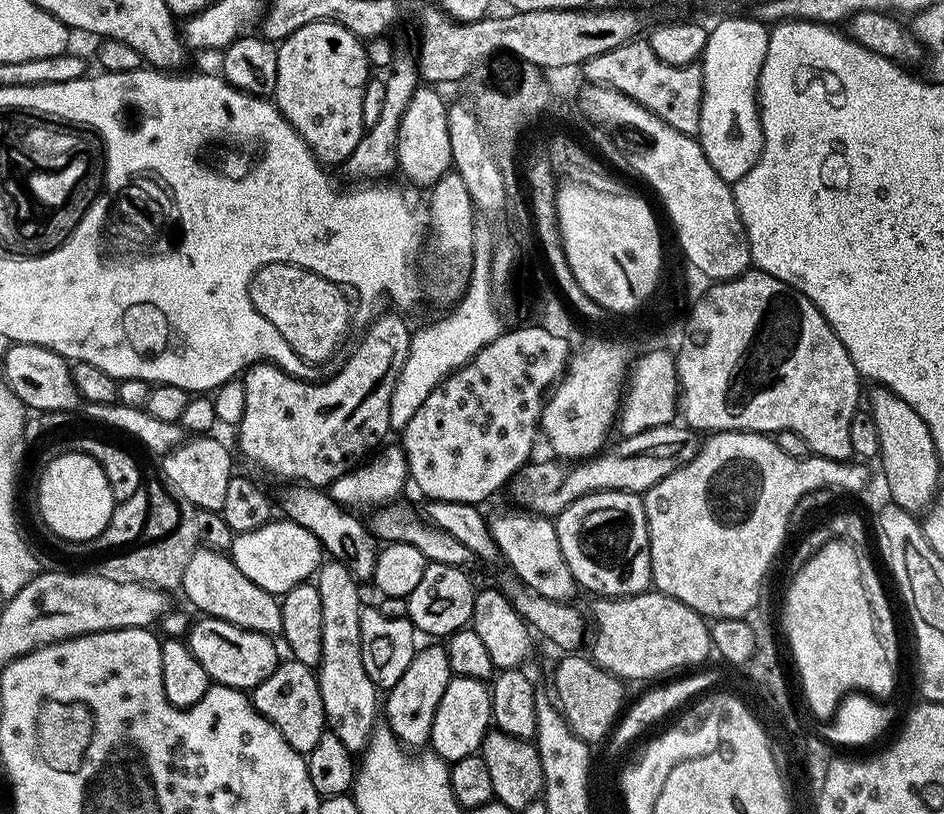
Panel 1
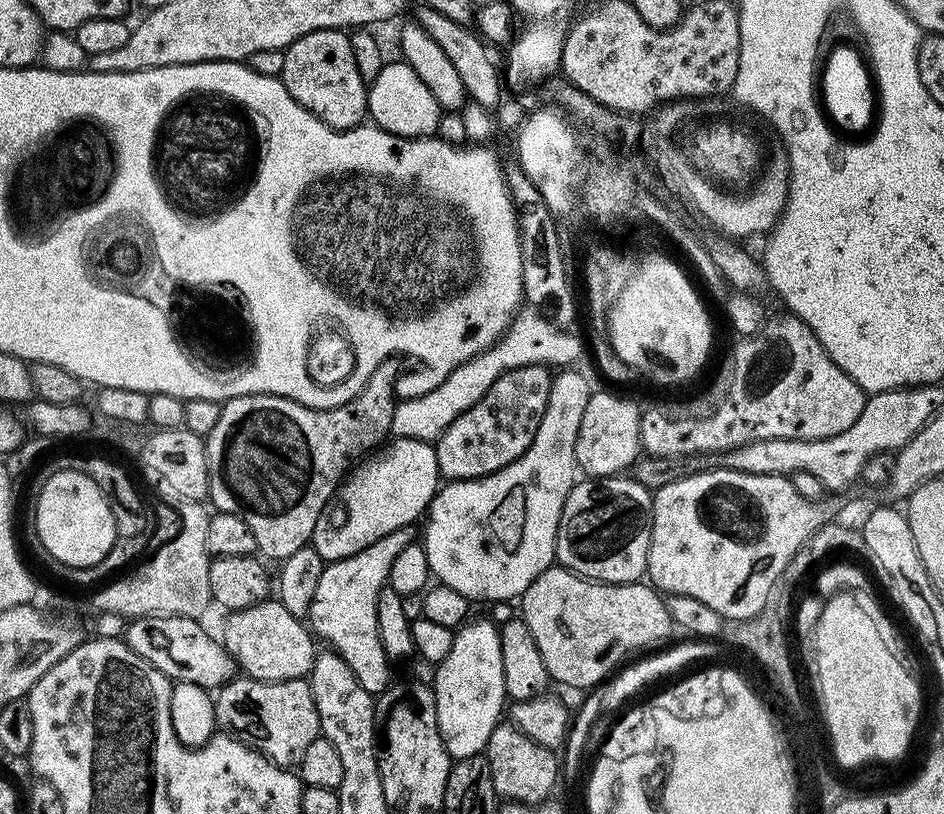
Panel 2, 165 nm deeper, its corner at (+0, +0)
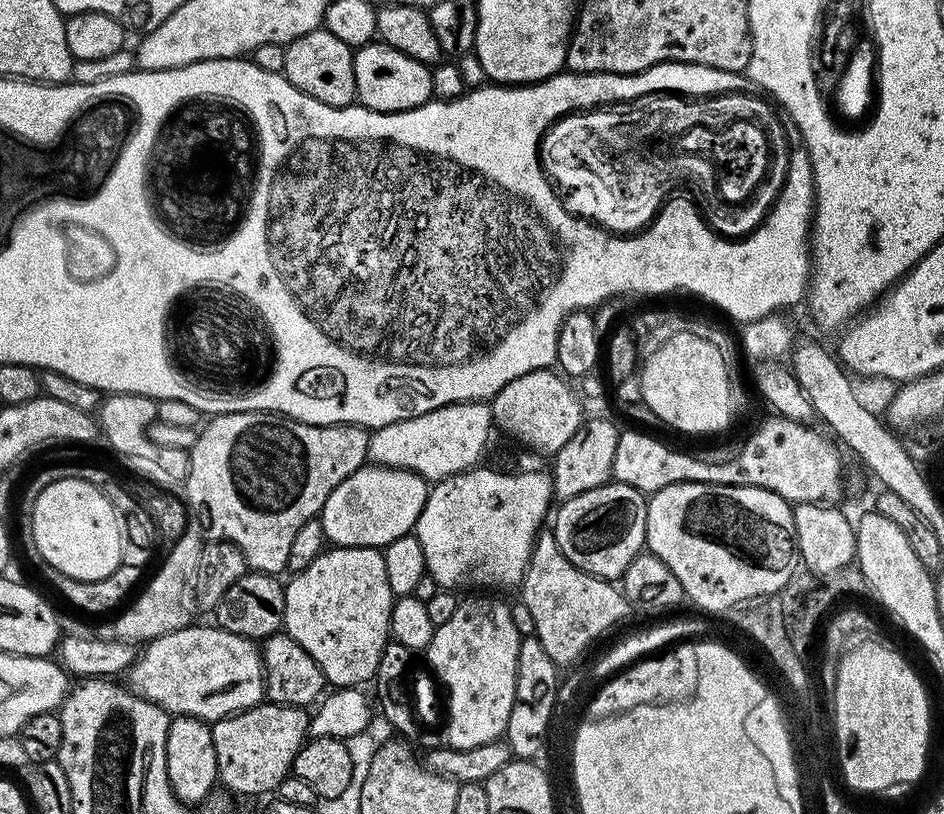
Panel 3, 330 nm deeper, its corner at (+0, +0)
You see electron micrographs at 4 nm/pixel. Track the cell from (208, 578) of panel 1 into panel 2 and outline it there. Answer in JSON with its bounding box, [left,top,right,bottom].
[222,598,318,682]

